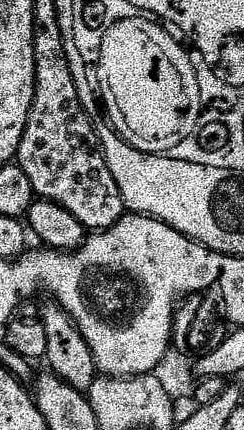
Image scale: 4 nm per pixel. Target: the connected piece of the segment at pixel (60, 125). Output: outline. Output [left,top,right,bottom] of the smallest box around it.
[17,17,124,231]

